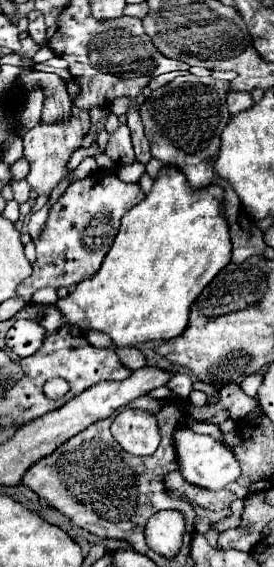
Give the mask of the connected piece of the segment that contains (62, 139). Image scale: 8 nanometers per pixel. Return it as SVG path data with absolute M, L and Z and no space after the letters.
M71 116L71 120L63 120L63 122L55 122L55 124L45 124L45 122L39 122L35 128L27 130L23 134L23 144L25 144L25 158L29 160L31 164L31 172L27 174L27 182L29 186L37 192L37 194L45 194L45 196L51 196L53 188L69 178L71 170L67 168L67 162L71 158L71 154L81 146L81 140L83 140L83 130L81 130L81 122Z

